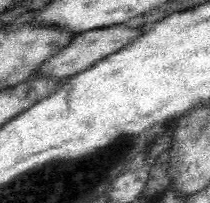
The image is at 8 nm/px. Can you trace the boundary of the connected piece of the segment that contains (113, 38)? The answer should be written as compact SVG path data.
M116 24L79 33L75 39L71 40L71 43L66 48L60 49L52 58L44 62L42 68L34 75L64 78L66 80L72 75L88 70L89 67L94 66L100 59L106 58L109 54L114 54L121 47L128 46L133 40L139 39L148 28L148 25L129 27L123 24Z

